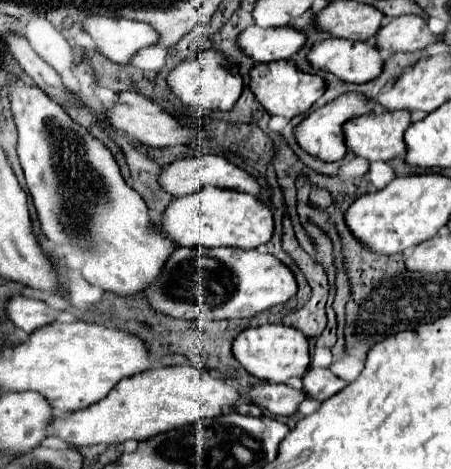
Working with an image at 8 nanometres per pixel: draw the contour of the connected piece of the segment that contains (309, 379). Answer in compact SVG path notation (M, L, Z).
M311 367L303 377L303 391L311 399L319 399L319 401L329 399L331 395L341 391L345 385L347 383L343 379L333 375L329 369L321 369L321 367Z

